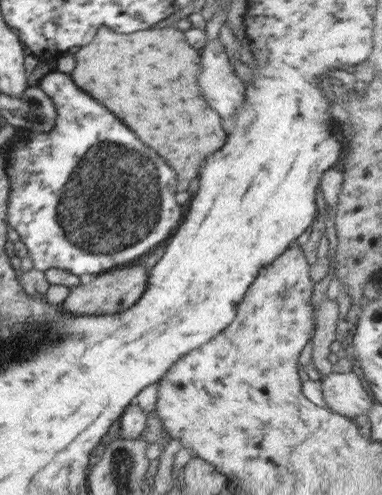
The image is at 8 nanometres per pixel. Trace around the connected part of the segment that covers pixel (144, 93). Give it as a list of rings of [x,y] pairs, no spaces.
[[[101,26],[91,44],[83,46],[75,54],[77,66],[71,72],[73,82],[105,104],[117,118],[121,118],[147,146],[159,152],[169,166],[177,172],[179,192],[187,190],[187,186],[197,178],[199,168],[205,158],[217,152],[225,144],[225,130],[221,126],[221,118],[215,110],[203,110],[205,98],[197,86],[197,72],[201,70],[201,58],[195,48],[187,44],[183,31],[173,27],[153,28],[137,34],[117,34],[107,26]]]

